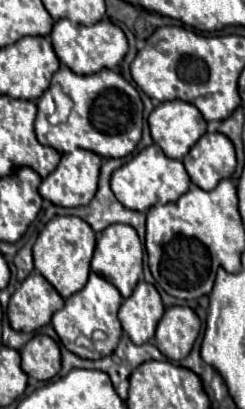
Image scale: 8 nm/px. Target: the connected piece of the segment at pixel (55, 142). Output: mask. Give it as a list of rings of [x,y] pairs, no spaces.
[[[65,65],[53,75],[65,95],[71,97],[73,109],[65,123],[51,125],[47,121],[47,105],[37,105],[35,133],[41,145],[49,145],[59,153],[69,153],[77,147],[93,151],[101,157],[127,157],[137,143],[141,141],[141,123],[143,123],[143,103],[137,89],[127,83],[117,71],[103,69],[93,75],[75,75]]]

